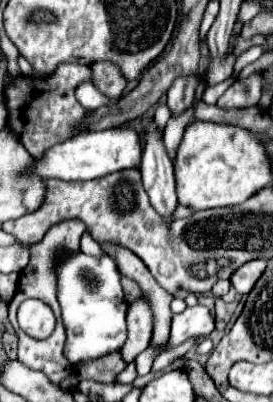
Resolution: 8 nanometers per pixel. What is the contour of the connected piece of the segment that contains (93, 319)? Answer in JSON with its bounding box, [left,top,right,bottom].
[57,254,127,366]

